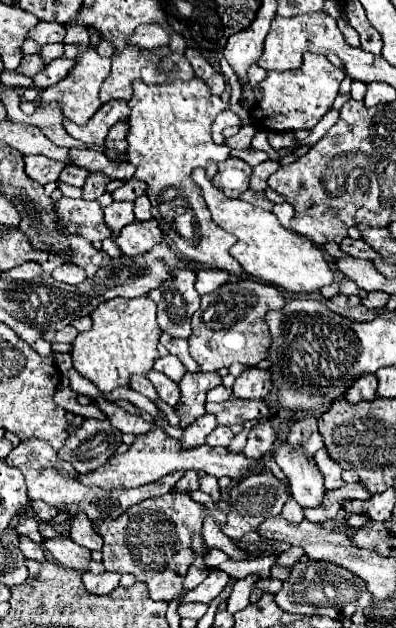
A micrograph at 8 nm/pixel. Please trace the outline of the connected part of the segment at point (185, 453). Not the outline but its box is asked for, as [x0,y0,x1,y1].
[80,424,258,488]

